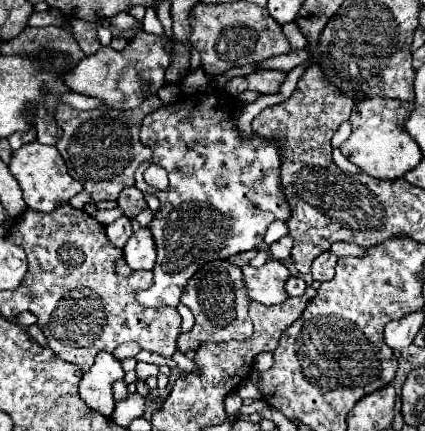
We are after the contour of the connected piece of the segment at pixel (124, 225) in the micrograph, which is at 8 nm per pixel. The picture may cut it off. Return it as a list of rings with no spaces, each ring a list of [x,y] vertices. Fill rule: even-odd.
[[[121,216],[113,224],[107,226],[107,236],[113,242],[113,246],[117,246],[117,248],[123,248],[131,234],[133,234],[131,232],[131,218],[127,218],[127,216]]]

